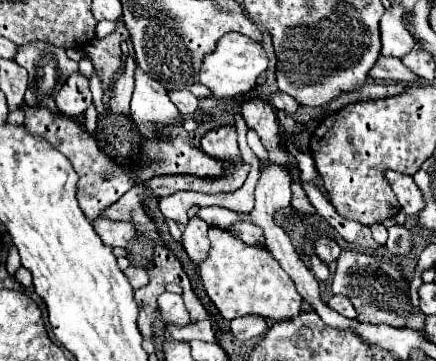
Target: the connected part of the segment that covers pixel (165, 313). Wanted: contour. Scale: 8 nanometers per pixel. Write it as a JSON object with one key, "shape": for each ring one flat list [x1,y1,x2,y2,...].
{"shape":[[165,292,157,298,157,304,159,304,159,312,161,312,161,320,163,320,163,326,167,328,169,324,177,326,177,328,183,328,183,326,189,326,193,324,195,320,189,316,185,304,183,304,183,298,179,294,173,294,173,292]]}

